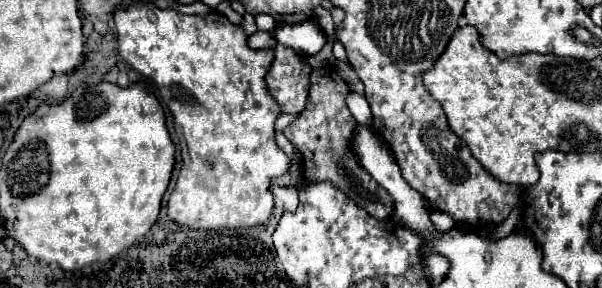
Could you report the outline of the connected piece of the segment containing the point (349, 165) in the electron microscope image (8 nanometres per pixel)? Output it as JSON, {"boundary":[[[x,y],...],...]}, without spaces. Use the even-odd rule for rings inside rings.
{"boundary":[[[328,68],[314,70],[310,76],[306,108],[294,124],[284,128],[284,136],[304,154],[306,182],[330,180],[332,184],[340,186],[340,190],[344,190],[346,194],[356,198],[358,206],[362,206],[370,216],[384,220],[394,214],[394,202],[386,190],[376,190],[378,188],[376,180],[358,164],[358,158],[350,150],[350,138],[358,124],[352,118],[352,114],[344,102],[348,92],[350,92],[350,88],[338,74],[330,72]],[[330,76],[336,76],[336,80]]]}

